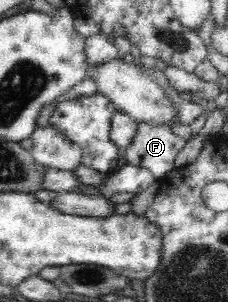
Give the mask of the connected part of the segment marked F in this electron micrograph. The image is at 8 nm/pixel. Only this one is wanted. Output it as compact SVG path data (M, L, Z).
M138 123L137 136L124 152L122 162L146 168L161 181L175 168L173 162L187 143L169 127Z

